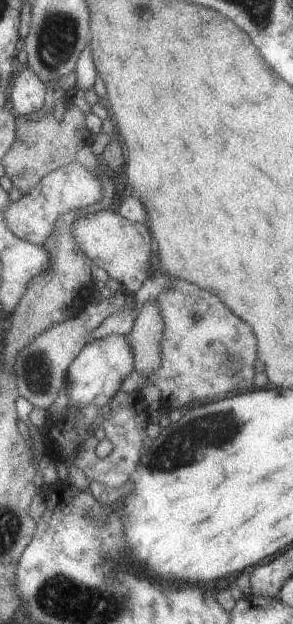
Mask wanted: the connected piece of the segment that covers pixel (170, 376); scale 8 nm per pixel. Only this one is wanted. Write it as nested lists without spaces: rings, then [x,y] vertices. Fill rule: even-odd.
[[[171,277],[173,286],[159,295],[164,318],[162,365],[147,379],[161,392],[162,406],[184,411],[197,402],[203,402],[221,392],[249,390],[257,376],[257,336],[253,328],[235,316],[227,304],[217,298],[215,292],[203,290],[185,279]],[[229,356],[241,358],[241,370],[237,374],[223,372]]]

